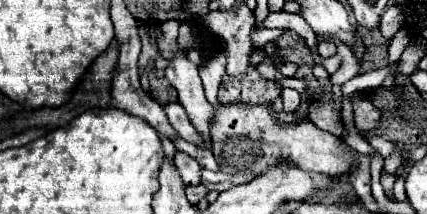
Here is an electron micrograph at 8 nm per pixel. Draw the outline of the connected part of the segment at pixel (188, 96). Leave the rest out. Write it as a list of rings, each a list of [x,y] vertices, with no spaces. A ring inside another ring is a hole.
[[[180,50],[174,54],[170,60],[170,66],[166,68],[166,78],[168,82],[178,90],[178,102],[184,106],[192,126],[196,132],[200,132],[202,142],[200,148],[212,148],[210,140],[210,124],[212,124],[212,114],[214,108],[204,96],[204,88],[198,76],[198,68],[188,60],[188,56]]]

